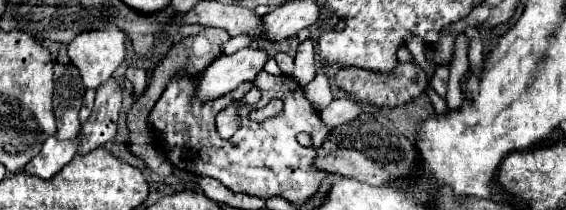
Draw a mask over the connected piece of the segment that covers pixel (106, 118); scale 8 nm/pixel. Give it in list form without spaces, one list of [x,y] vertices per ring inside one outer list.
[[[110,77],[106,83],[98,87],[92,115],[82,125],[84,139],[80,145],[80,153],[92,151],[116,135],[116,119],[120,113],[120,103],[122,103],[122,89],[118,81]]]

